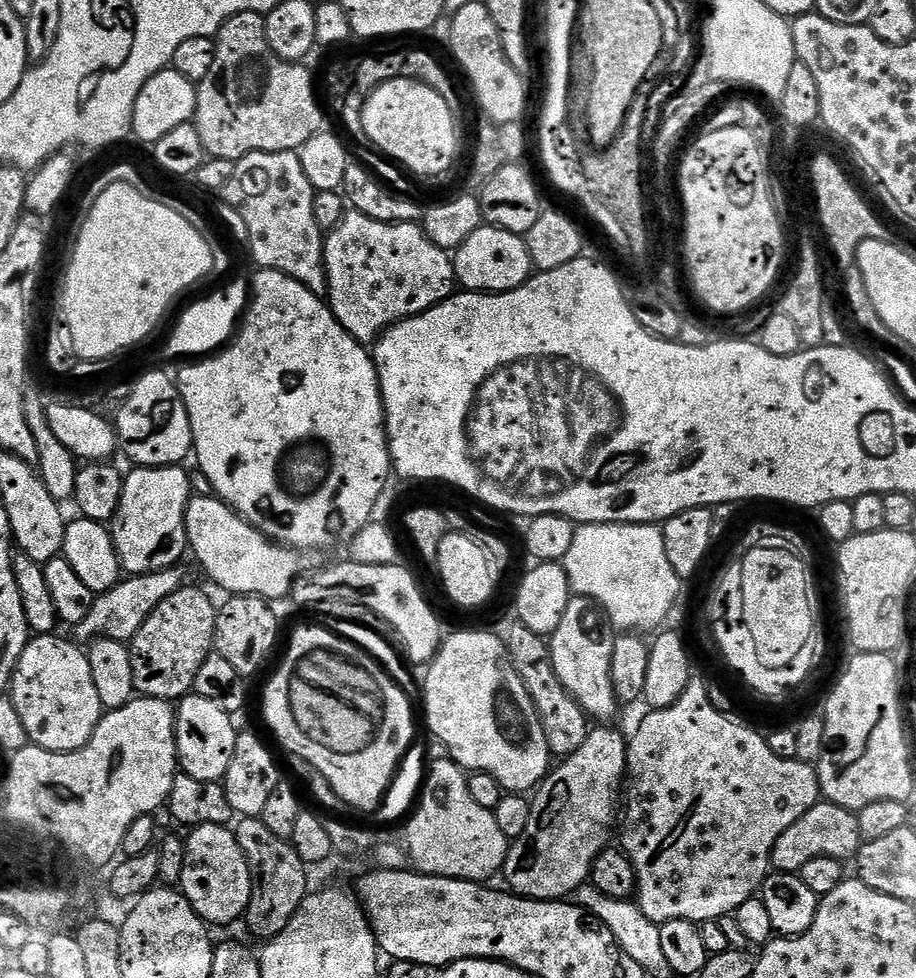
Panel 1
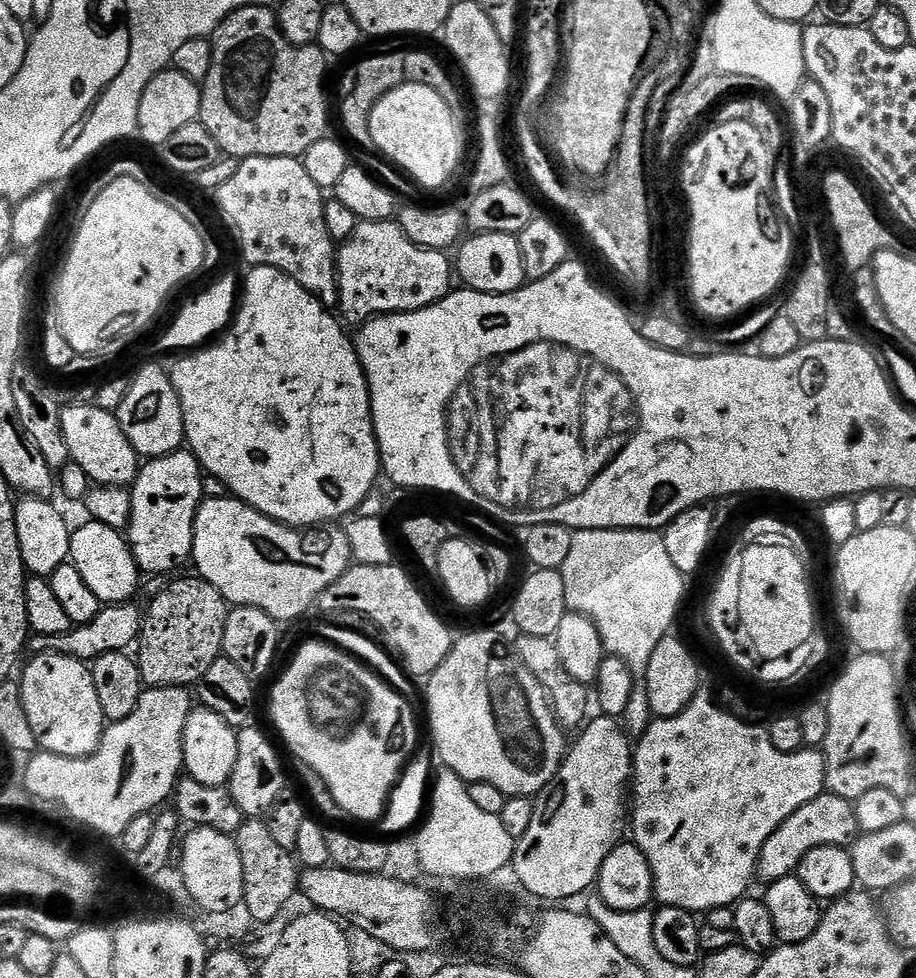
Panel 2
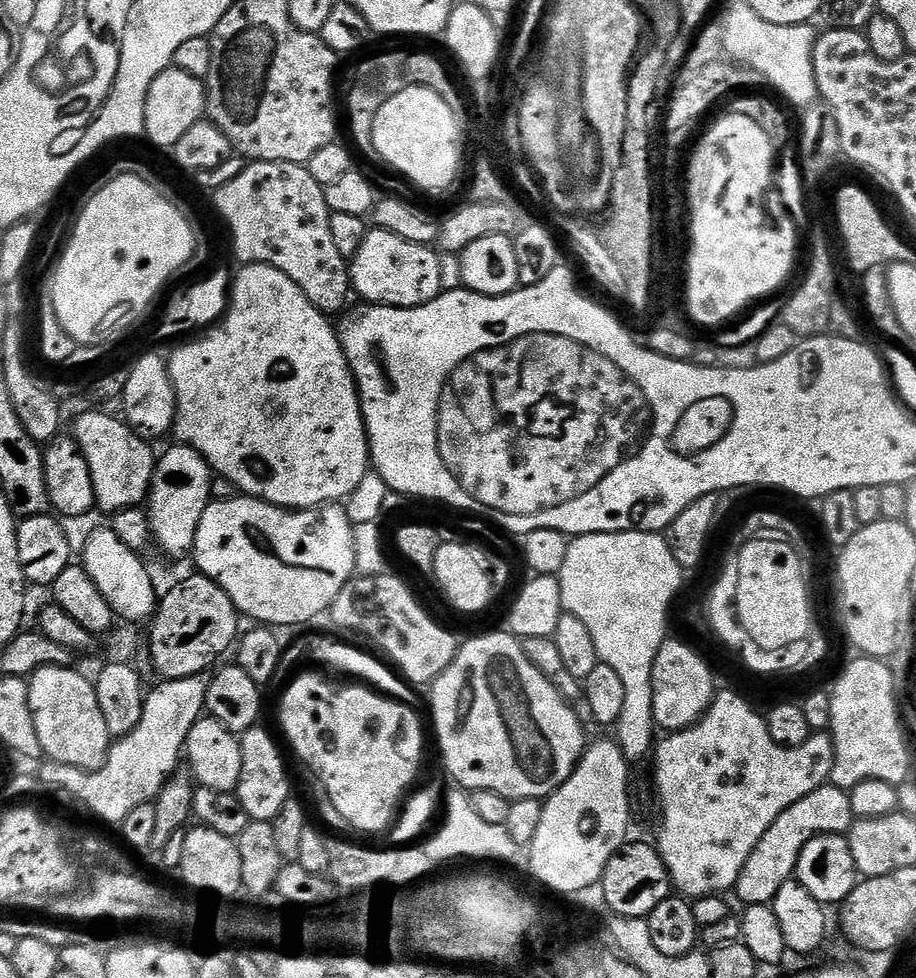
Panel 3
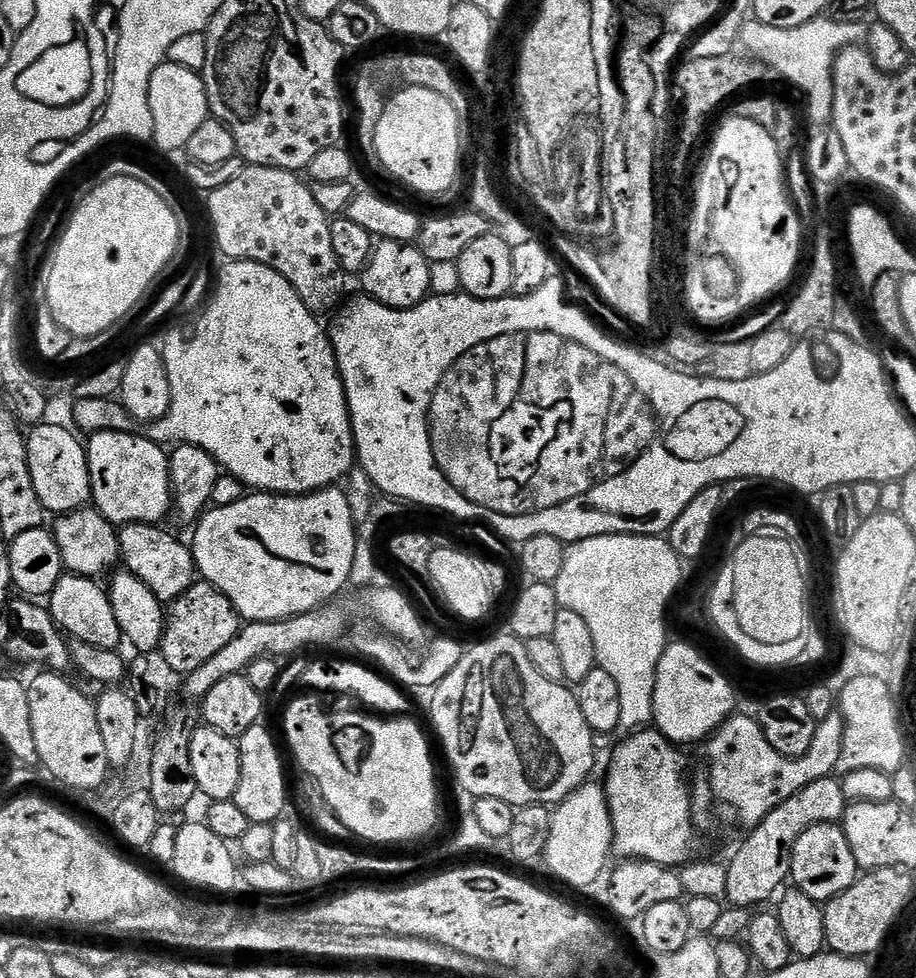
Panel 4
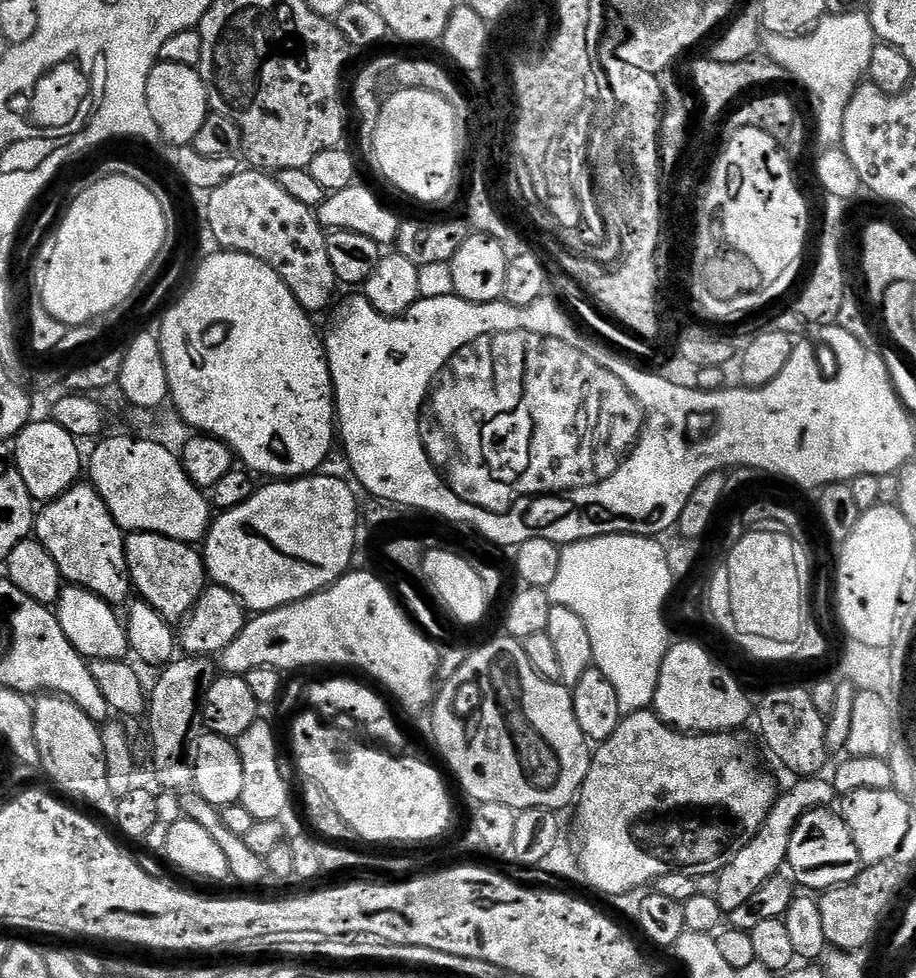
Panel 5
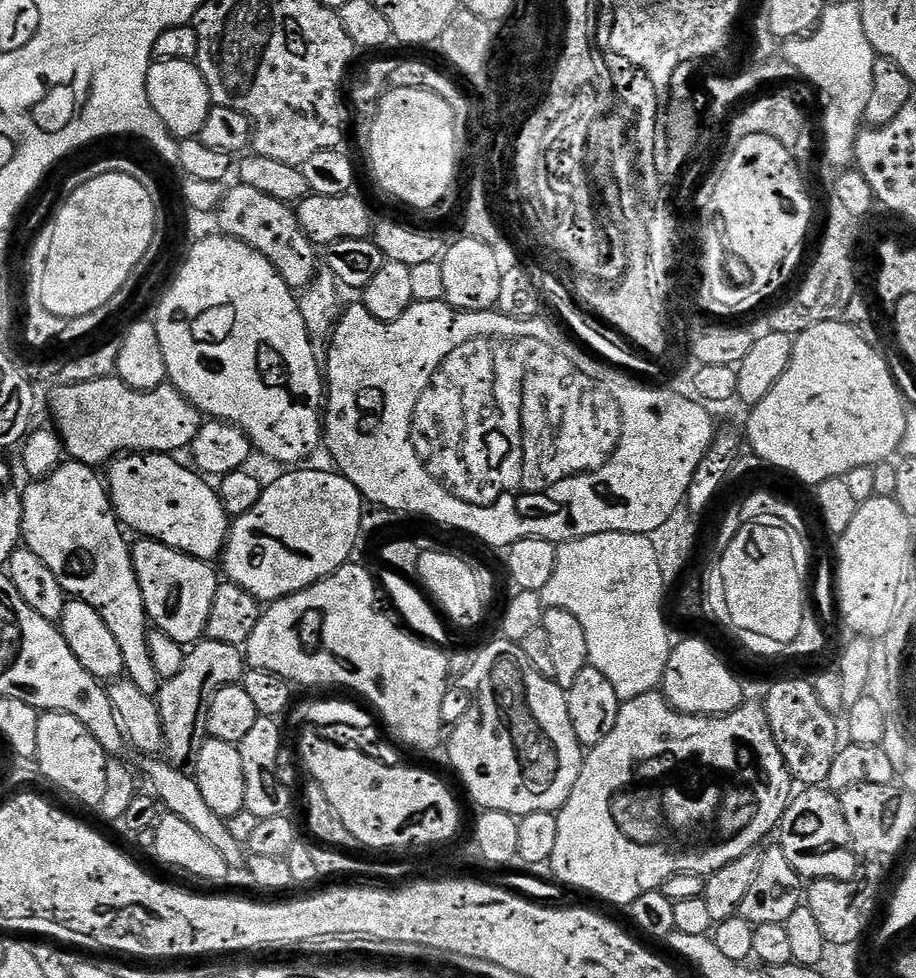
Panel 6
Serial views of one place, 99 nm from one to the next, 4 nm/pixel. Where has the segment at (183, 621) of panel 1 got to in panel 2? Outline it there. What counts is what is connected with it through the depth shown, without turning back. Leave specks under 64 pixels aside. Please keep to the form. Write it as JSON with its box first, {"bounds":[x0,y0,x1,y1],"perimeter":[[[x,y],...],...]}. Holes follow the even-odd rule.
{"bounds":[138,574,230,688],"perimeter":[[[191,574],[185,580],[176,580],[169,588],[164,588],[152,600],[148,612],[143,613],[142,627],[140,629],[140,639],[138,641],[138,649],[140,648],[140,656],[138,655],[138,663],[140,666],[140,676],[144,679],[148,688],[188,688],[189,686],[199,685],[202,674],[206,674],[206,670],[210,670],[210,666],[214,666],[216,660],[221,659],[224,647],[222,646],[222,634],[226,630],[226,618],[230,611],[230,605],[220,591],[210,582],[201,580],[199,575]]]}

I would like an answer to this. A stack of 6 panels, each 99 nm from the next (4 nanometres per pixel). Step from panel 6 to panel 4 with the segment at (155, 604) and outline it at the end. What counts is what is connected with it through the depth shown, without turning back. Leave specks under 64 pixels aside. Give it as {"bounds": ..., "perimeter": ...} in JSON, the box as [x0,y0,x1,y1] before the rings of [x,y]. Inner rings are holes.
{"bounds":[119,524,198,602],"perimeter":[[[126,524],[119,529],[119,559],[127,571],[134,575],[154,594],[161,602],[177,600],[186,590],[190,590],[192,584],[197,583],[198,573],[196,560],[192,556],[191,547],[184,544],[176,536],[163,532],[160,526],[150,524]]]}

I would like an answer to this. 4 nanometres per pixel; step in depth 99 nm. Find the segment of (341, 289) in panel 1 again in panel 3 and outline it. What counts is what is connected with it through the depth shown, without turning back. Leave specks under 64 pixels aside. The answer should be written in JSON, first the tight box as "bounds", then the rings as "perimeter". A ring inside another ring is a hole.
{"bounds":[350,227,444,308],"perimeter":[[[369,227],[362,246],[350,258],[350,288],[369,305],[386,308],[417,308],[428,304],[435,296],[440,295],[444,284],[444,272],[440,269],[440,260],[432,253],[433,249],[426,244],[415,244],[385,228]]]}

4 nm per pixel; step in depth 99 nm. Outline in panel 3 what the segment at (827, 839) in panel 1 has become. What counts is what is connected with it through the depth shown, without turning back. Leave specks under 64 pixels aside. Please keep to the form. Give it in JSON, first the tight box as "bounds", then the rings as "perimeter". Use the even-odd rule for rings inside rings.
{"bounds":[734,782,853,906],"perimeter":[[[831,782],[806,794],[806,798],[798,798],[798,802],[794,802],[794,806],[782,810],[782,814],[778,814],[778,818],[774,818],[774,826],[770,826],[770,830],[766,830],[766,834],[762,834],[762,838],[758,838],[758,846],[754,846],[754,850],[750,850],[750,858],[746,858],[746,866],[742,866],[742,874],[738,874],[734,896],[737,896],[742,902],[741,905],[744,906],[771,904],[778,894],[778,890],[782,890],[782,886],[786,886],[786,882],[795,877],[798,858],[802,854],[806,842],[810,842],[810,838],[815,836],[845,835],[852,828],[853,819],[851,795]]]}

